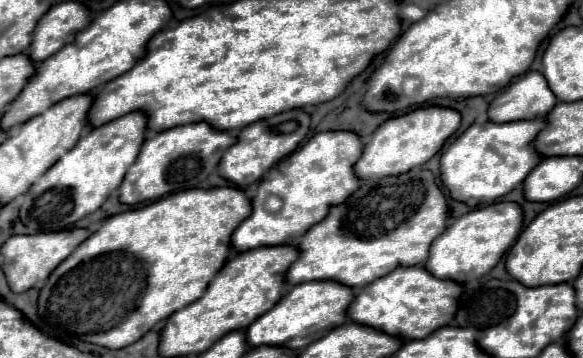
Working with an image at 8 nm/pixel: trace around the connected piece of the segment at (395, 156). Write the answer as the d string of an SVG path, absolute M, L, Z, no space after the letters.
M444 106L416 108L408 114L388 118L366 142L362 158L354 164L354 170L362 180L368 180L374 176L380 176L380 178L398 176L416 166L422 166L434 154L440 152L444 142L458 130L460 122L462 122L460 112L452 110L452 108L444 108Z

